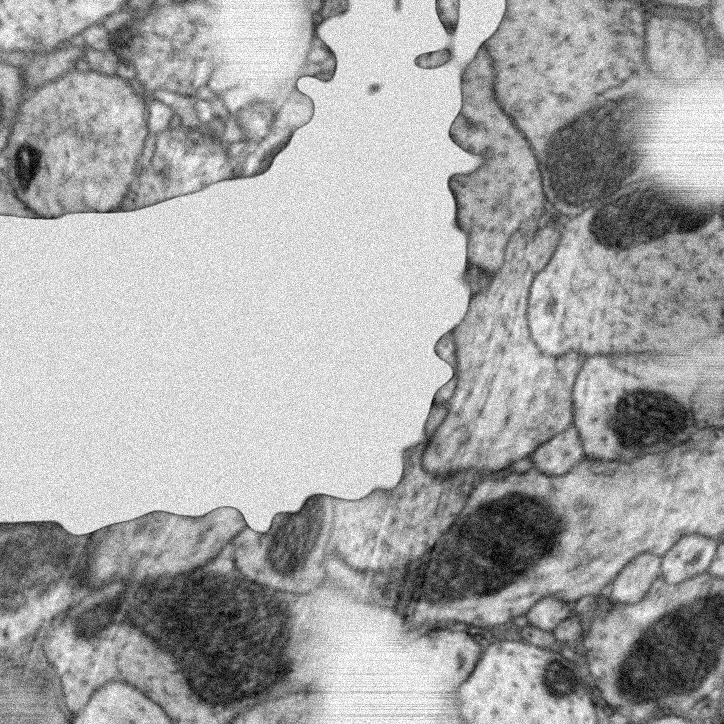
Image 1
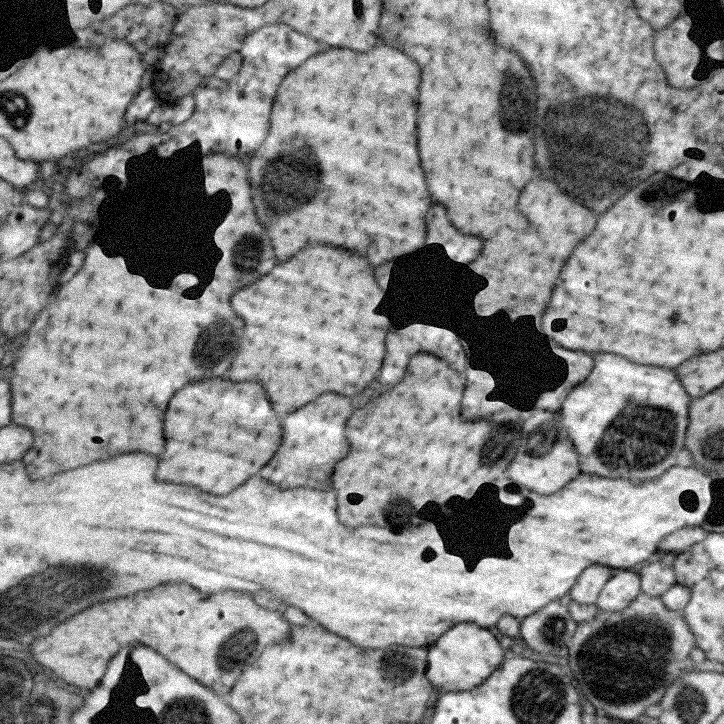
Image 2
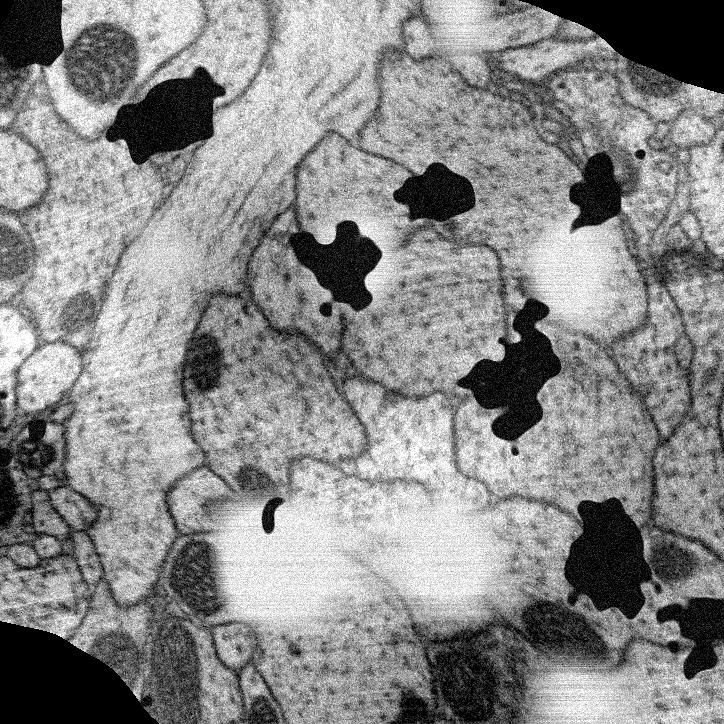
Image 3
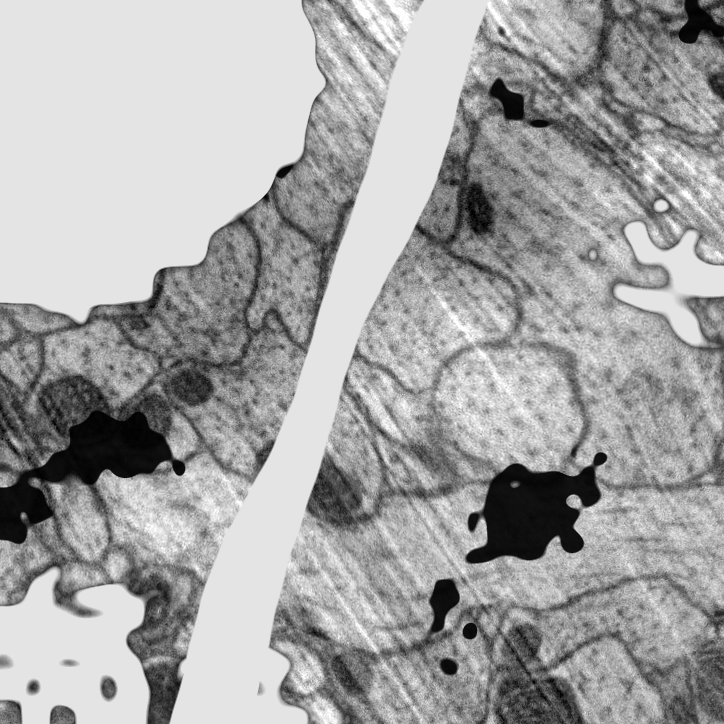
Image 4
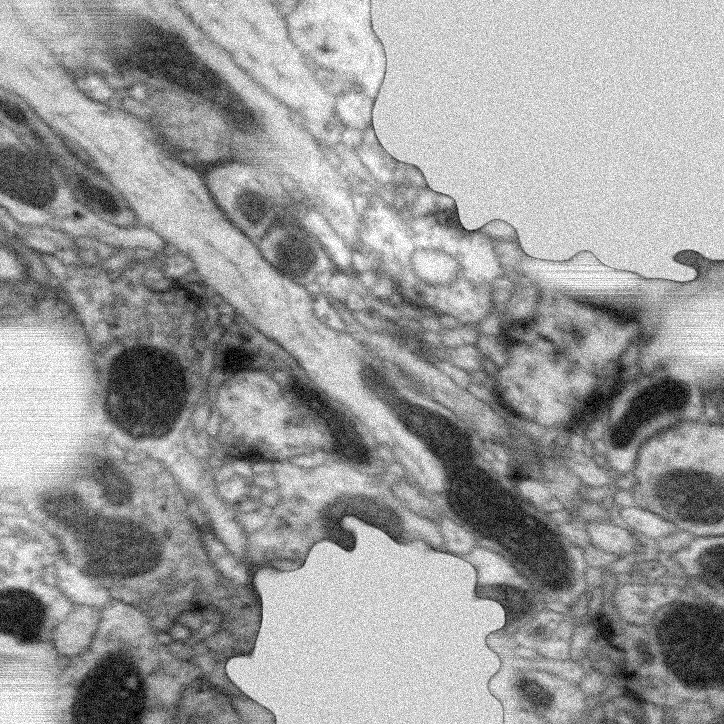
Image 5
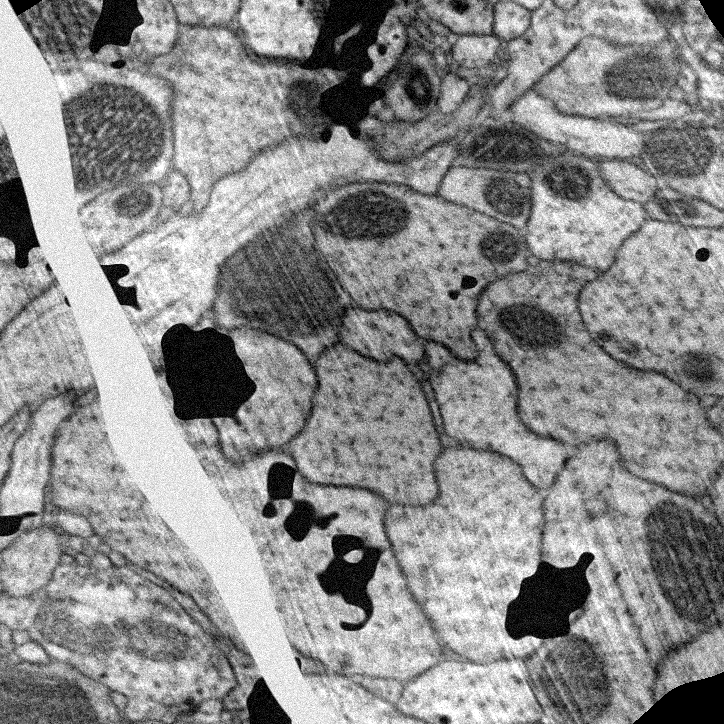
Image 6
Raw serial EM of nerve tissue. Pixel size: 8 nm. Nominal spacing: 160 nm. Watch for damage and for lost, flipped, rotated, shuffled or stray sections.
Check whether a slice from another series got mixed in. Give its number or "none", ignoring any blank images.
5

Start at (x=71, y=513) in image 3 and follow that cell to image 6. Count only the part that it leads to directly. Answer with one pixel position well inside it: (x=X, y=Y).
(x=598, y=138)

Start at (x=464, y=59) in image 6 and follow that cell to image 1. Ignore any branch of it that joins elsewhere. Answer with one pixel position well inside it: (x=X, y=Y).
(x=637, y=578)

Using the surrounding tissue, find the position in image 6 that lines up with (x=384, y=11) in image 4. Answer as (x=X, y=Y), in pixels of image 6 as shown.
(x=468, y=689)

